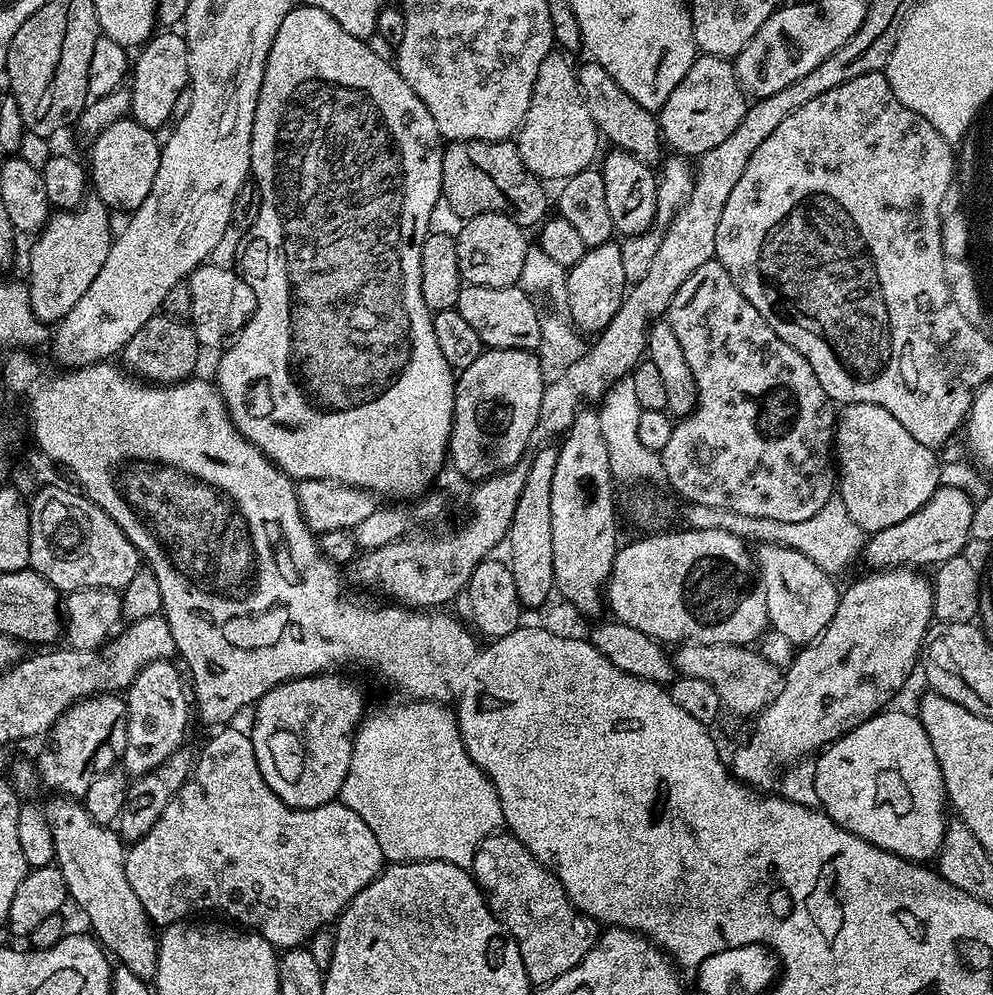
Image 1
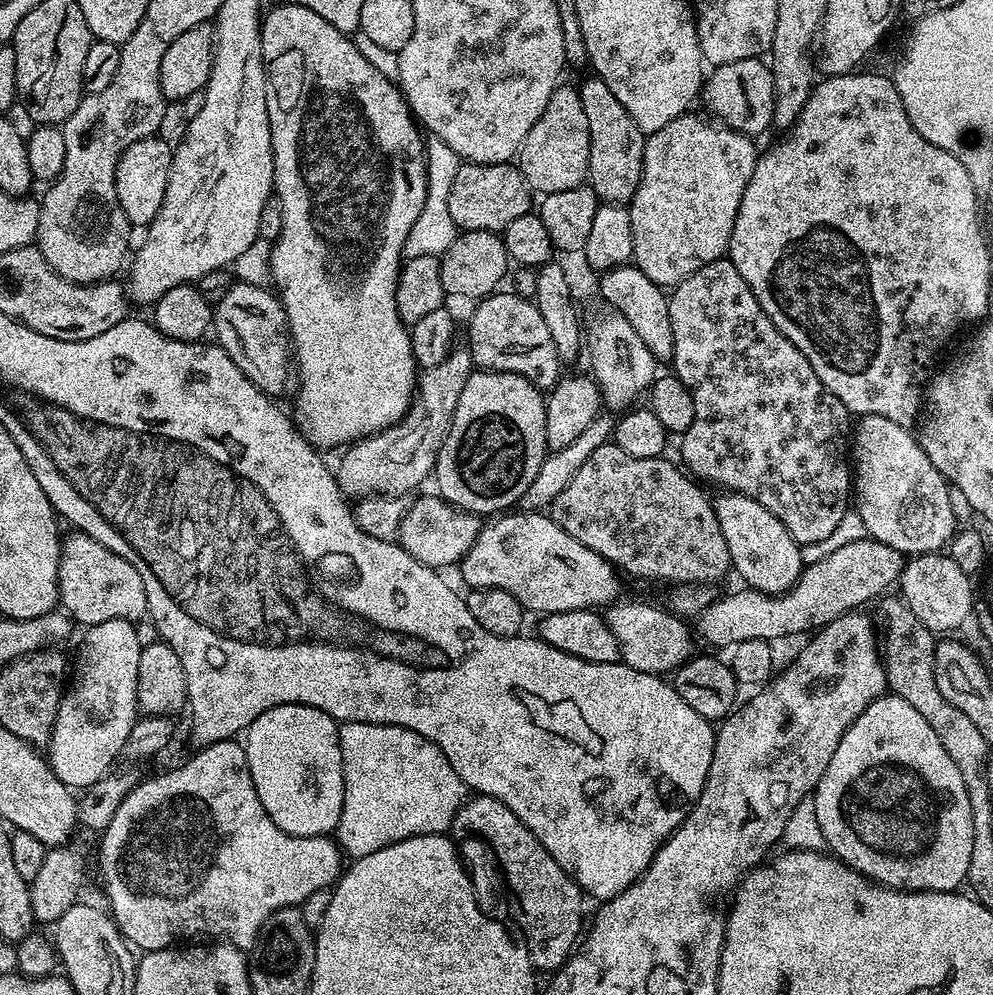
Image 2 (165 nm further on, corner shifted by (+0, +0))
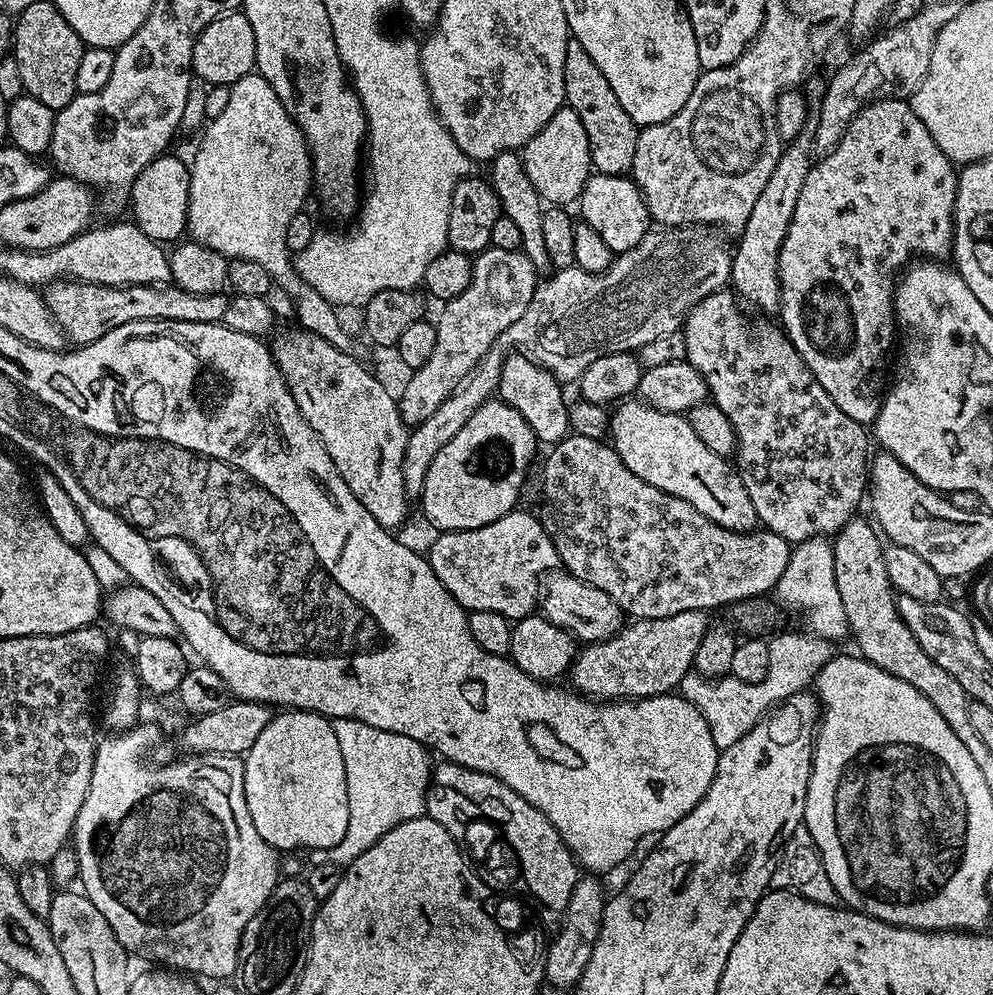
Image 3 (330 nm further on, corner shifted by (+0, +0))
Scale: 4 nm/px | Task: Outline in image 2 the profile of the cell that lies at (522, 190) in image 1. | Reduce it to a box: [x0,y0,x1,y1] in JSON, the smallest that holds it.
[450,163,533,233]

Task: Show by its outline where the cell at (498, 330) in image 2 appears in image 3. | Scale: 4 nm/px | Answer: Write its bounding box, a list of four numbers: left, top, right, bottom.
[499,354,570,446]

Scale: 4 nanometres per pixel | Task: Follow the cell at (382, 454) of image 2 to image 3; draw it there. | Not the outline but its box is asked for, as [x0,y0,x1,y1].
[398,247,538,426]

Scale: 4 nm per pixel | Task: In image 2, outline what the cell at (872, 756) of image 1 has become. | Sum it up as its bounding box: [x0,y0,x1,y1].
[814,694,974,892]

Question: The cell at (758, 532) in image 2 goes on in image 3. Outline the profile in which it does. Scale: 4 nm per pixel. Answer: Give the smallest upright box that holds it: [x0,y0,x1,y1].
[610,398,757,532]

